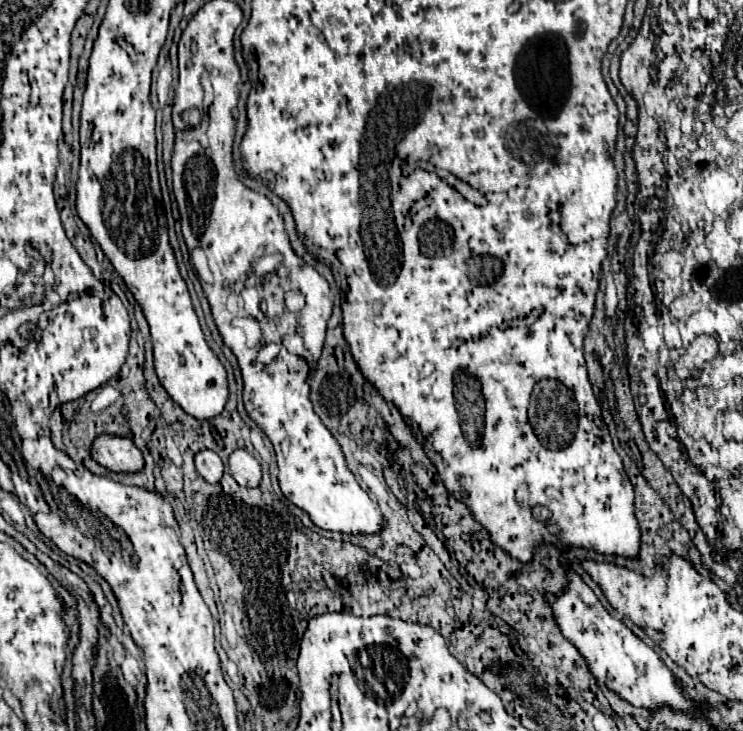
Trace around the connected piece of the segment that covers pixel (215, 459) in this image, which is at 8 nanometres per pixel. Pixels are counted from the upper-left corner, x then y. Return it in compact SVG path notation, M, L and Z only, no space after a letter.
M201 450L195 456L195 466L197 466L197 472L209 484L219 484L219 480L223 478L223 462L213 450Z

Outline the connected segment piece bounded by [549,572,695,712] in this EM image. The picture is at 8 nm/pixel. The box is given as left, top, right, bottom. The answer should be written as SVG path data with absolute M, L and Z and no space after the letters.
M567 572L567 576L567 592L557 598L549 596L549 600L563 636L571 644L575 644L575 648L583 654L597 682L609 686L613 692L617 692L623 700L627 700L633 706L645 706L653 710L661 704L667 704L675 710L695 712L695 702L687 700L681 694L679 686L675 684L675 676L655 654L655 650L637 640L637 636L621 620L611 618L611 614L605 608L601 608L601 602L593 594L593 590L585 586L585 582L577 574Z

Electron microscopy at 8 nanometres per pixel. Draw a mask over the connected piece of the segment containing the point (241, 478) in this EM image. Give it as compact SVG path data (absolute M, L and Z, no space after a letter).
M235 450L229 456L231 476L245 488L257 488L261 484L261 466L247 450Z

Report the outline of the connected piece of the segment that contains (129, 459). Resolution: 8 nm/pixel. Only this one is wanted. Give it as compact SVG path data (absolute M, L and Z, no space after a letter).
M97 436L91 454L99 464L115 472L137 472L143 468L143 456L129 438Z

